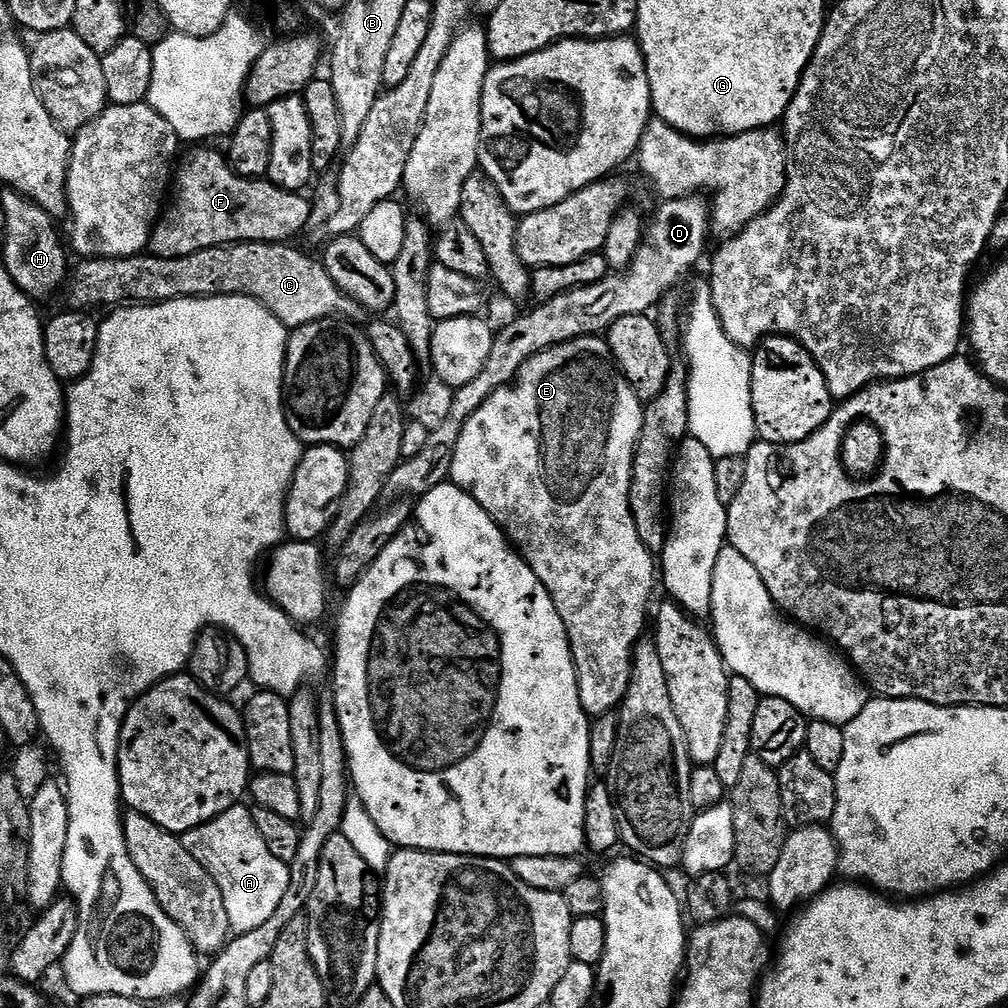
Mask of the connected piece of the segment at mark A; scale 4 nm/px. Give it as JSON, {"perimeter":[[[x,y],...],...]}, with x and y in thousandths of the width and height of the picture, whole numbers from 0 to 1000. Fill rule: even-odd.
{"perimeter":[[[241,797],[233,798],[216,812],[190,821],[181,829],[185,843],[188,843],[190,850],[210,868],[212,875],[216,875],[228,919],[234,927],[256,923],[256,919],[272,911],[272,903],[280,899],[280,891],[284,891],[289,882],[292,866],[287,858],[268,847],[268,839],[264,839],[260,827],[256,827],[251,803],[242,801]]]}

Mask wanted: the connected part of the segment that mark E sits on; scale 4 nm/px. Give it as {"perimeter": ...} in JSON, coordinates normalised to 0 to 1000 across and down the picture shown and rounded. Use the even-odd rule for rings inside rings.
{"perimeter":[[[594,332],[574,333],[572,337],[563,337],[561,341],[552,341],[548,345],[536,349],[516,364],[507,381],[499,381],[464,418],[460,421],[458,431],[454,435],[454,442],[450,446],[447,479],[453,480],[460,488],[464,488],[486,510],[486,514],[504,533],[509,544],[516,553],[530,565],[532,572],[542,581],[554,609],[563,626],[563,636],[567,642],[567,652],[571,658],[571,672],[575,682],[575,695],[584,711],[604,709],[614,703],[619,696],[619,689],[627,676],[627,648],[631,646],[639,627],[639,614],[644,614],[643,594],[647,586],[653,583],[653,556],[633,532],[633,522],[629,520],[629,510],[625,506],[625,478],[627,463],[631,453],[631,439],[635,437],[639,423],[640,402],[631,388],[625,383],[618,369],[611,364],[603,347],[602,340]]]}

